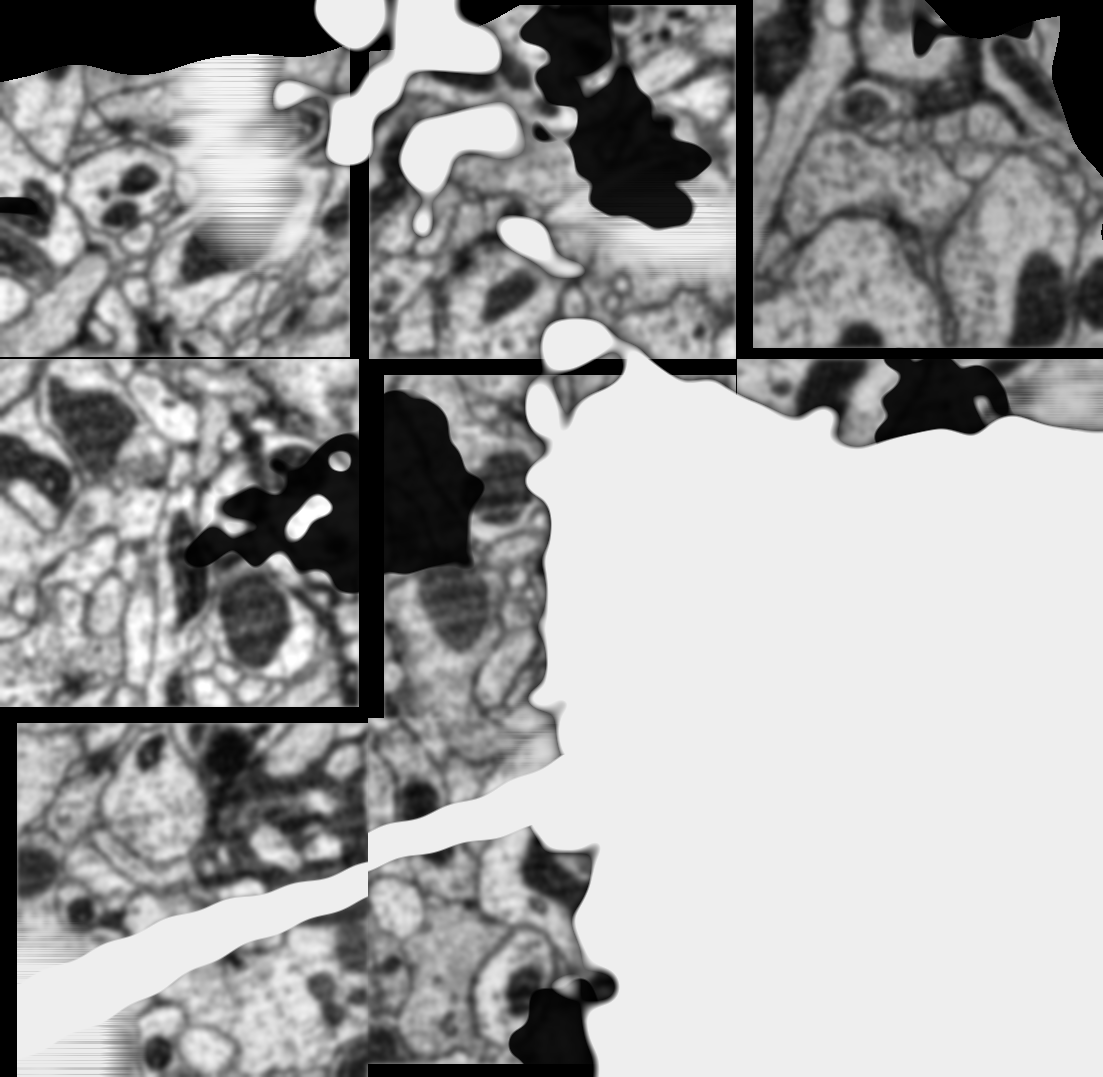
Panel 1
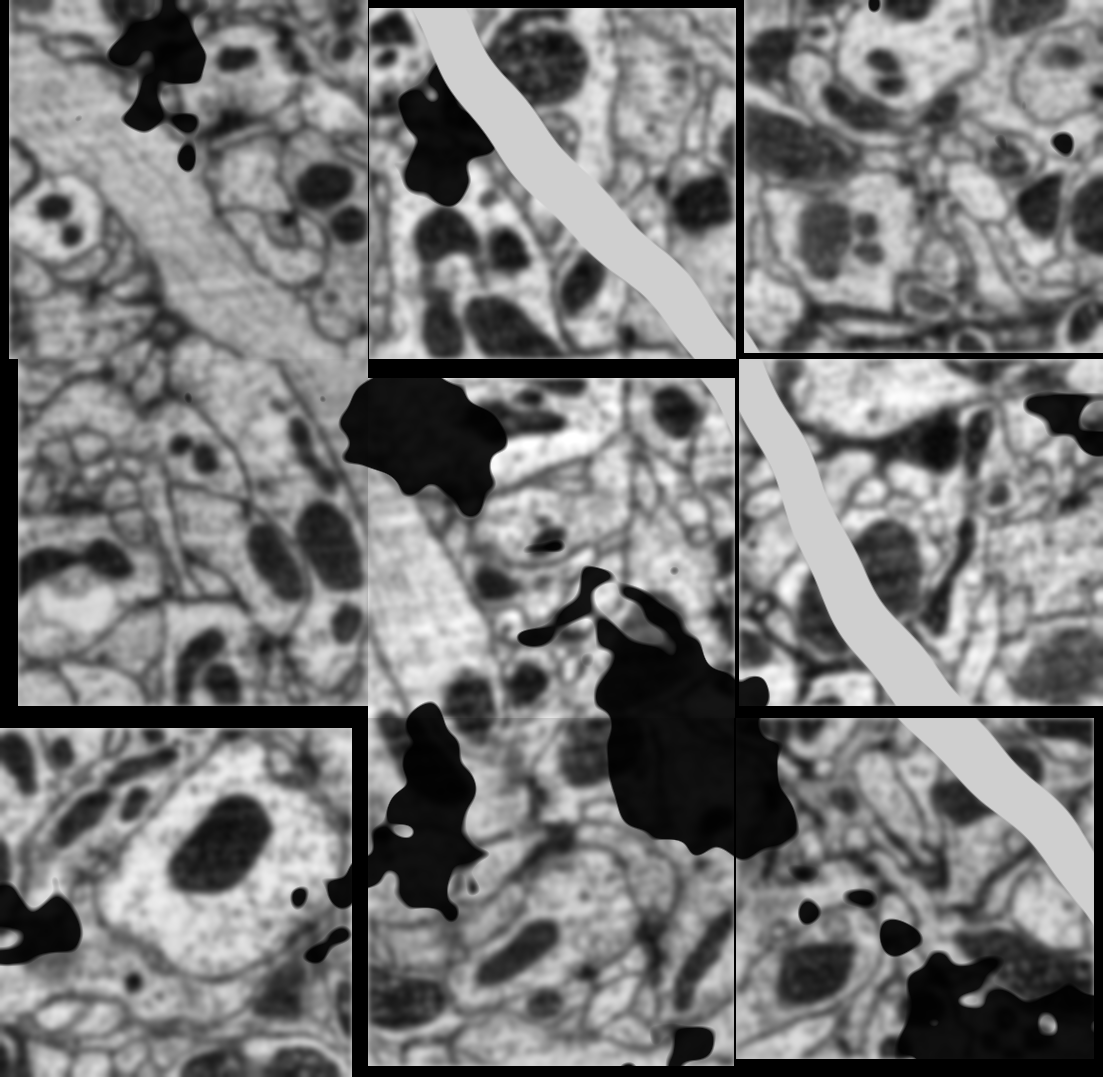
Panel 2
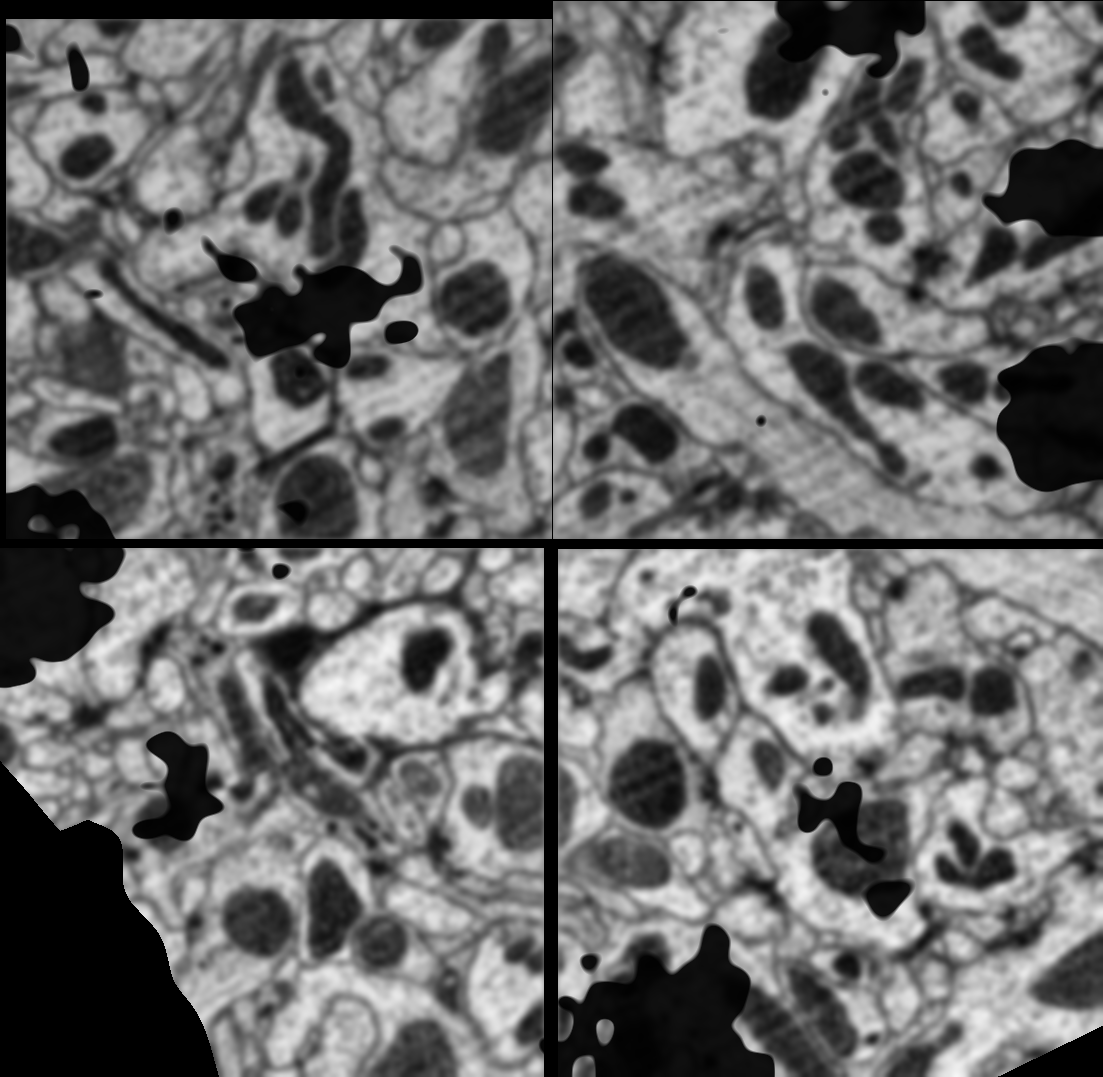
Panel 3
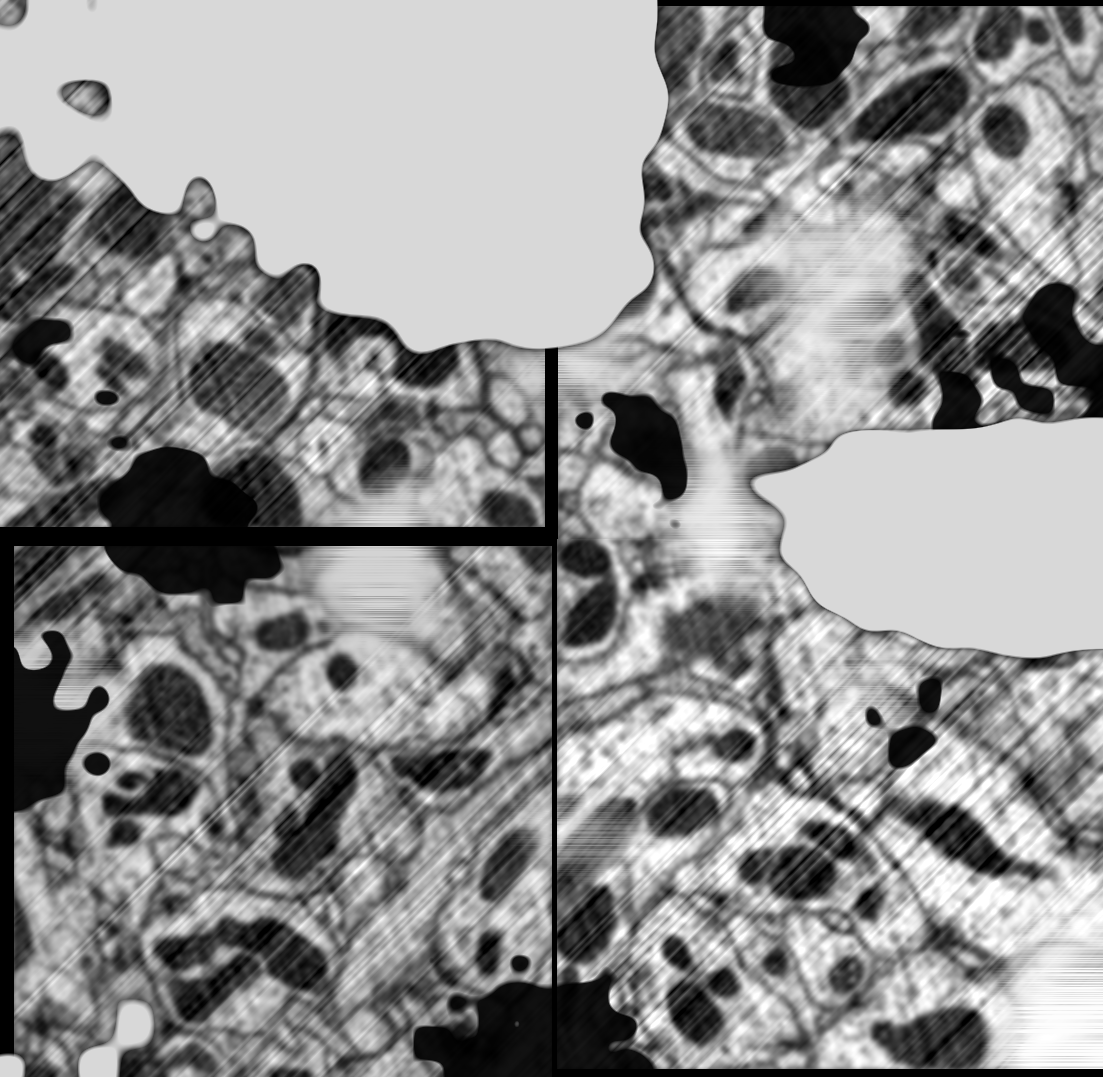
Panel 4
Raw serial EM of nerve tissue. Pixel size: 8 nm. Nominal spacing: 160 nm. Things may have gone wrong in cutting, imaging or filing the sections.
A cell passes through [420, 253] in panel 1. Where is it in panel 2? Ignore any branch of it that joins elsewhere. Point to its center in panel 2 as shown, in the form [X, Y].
[611, 999]

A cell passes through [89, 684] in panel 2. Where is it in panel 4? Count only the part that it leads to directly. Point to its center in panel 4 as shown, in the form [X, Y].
[834, 967]

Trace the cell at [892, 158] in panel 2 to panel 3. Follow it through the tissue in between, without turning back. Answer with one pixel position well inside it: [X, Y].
[517, 881]

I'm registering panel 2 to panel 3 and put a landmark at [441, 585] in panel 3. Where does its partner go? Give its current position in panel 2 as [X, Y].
[744, 475]

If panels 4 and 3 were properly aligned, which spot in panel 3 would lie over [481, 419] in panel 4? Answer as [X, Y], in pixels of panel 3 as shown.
[482, 577]

